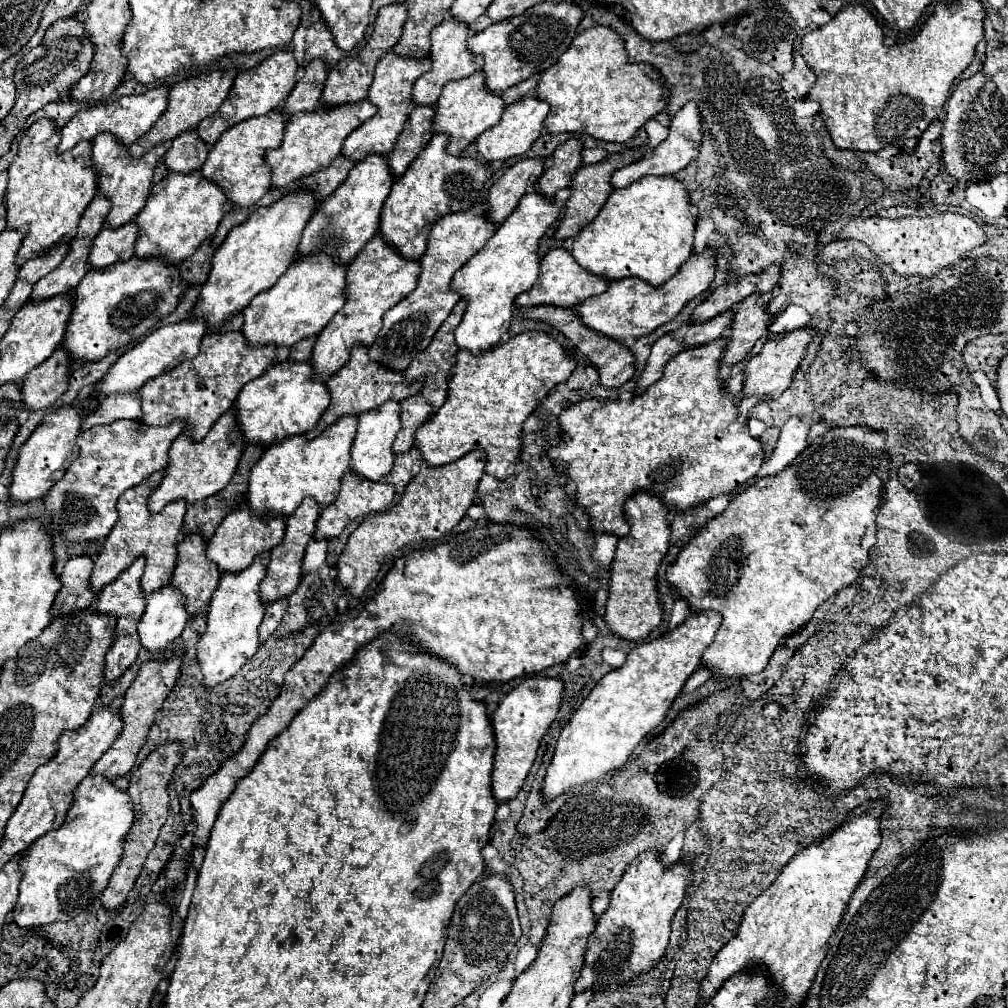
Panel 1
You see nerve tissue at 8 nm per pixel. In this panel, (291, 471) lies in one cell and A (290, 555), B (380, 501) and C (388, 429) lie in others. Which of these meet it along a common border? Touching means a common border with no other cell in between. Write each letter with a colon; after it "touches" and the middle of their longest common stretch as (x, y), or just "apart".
A: touches (301, 502)
B: touches (339, 489)
C: touches (352, 442)

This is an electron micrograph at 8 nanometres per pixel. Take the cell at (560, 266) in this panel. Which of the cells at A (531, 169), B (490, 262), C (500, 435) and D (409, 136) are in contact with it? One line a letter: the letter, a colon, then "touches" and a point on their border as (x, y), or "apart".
A: apart
B: touches (532, 285)
C: apart
D: apart

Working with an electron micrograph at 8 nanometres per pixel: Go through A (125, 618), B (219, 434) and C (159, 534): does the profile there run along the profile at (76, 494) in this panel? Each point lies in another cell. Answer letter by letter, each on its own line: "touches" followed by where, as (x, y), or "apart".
A: apart
B: touches (171, 444)
C: touches (122, 493)

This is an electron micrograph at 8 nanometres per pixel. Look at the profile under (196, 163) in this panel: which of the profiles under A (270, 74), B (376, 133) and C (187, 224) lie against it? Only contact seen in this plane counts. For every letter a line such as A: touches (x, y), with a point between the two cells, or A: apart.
A: touches (202, 138)
B: apart
C: touches (183, 172)

